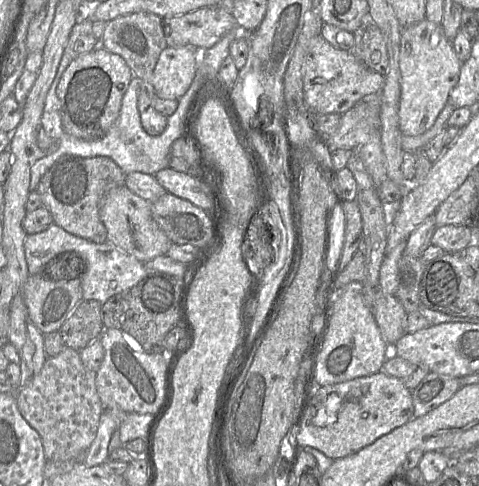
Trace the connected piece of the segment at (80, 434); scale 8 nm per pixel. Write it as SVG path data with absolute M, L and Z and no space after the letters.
M65 348L58 355L48 357L40 372L26 386L17 389L18 409L29 425L39 433L47 460L84 462L85 452L96 437L100 417L104 411L95 378L96 372L84 366L79 351Z

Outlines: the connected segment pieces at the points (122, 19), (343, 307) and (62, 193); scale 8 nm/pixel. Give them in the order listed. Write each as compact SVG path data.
M138 12L119 16L106 23L99 46L121 56L133 75L150 85L153 71L161 52L168 47L164 29L164 19L149 12Z
M351 282L334 291L331 302L328 327L324 342L316 358L315 384L328 386L365 377L383 370L383 365L390 356L390 346L385 342L375 320L371 307L364 296L364 286L361 282Z
M66 155L47 170L36 190L41 196L42 205L51 213L56 225L78 237L94 243L104 243L108 240L108 235L99 215L100 201L111 188L125 185L125 177L126 174L109 157Z

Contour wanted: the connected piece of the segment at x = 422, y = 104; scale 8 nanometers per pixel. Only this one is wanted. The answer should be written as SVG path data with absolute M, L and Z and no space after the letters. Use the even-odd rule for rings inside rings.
M425 18L402 29L399 56L401 97L398 111L402 135L418 136L434 125L459 79L461 65L453 43L445 36L441 24Z

